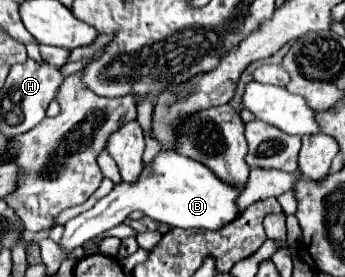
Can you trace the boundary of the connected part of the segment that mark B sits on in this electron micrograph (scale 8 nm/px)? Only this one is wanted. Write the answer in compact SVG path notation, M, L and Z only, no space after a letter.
M160 150L152 162L144 164L136 184L126 182L116 184L114 190L102 200L98 200L94 208L66 222L66 232L60 244L66 250L74 250L84 242L88 242L90 238L96 238L98 234L122 224L134 210L140 210L146 216L164 222L168 226L218 230L220 226L232 222L238 216L238 208L234 204L238 194L240 190L218 180L204 164L180 156L174 150Z

